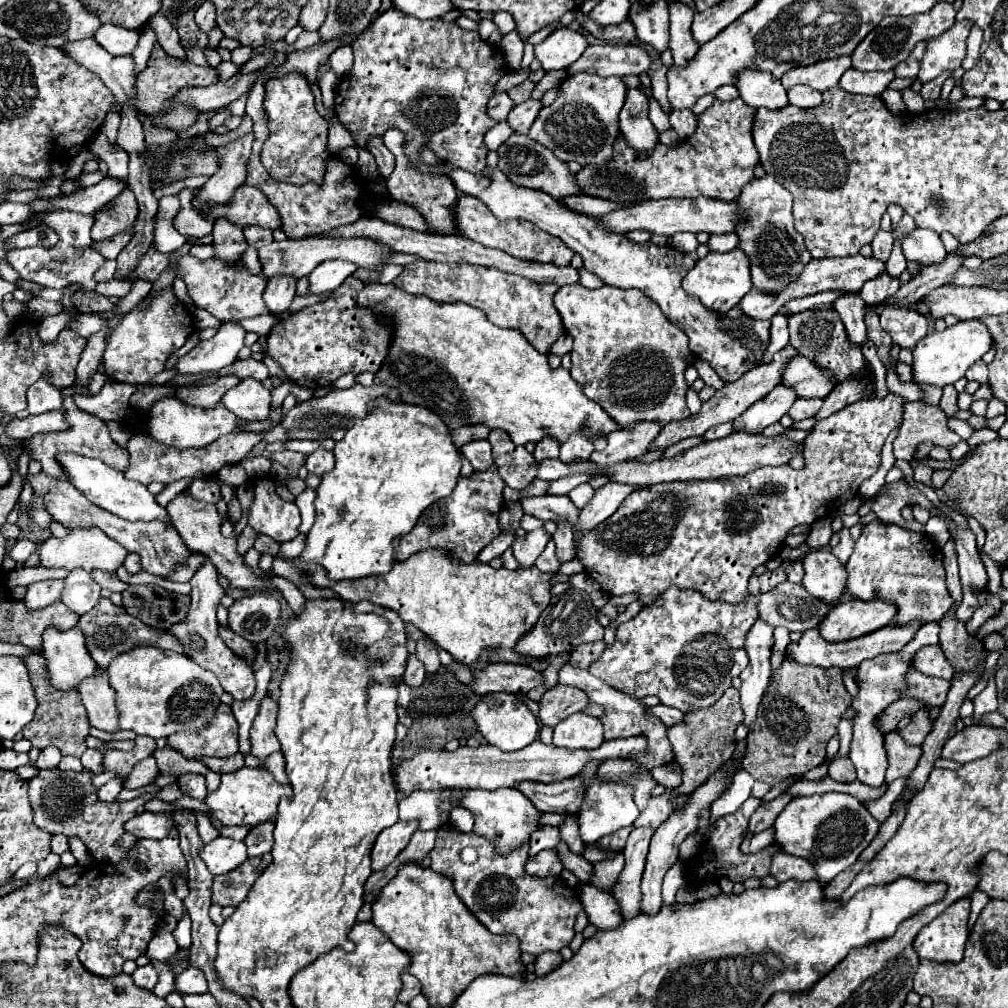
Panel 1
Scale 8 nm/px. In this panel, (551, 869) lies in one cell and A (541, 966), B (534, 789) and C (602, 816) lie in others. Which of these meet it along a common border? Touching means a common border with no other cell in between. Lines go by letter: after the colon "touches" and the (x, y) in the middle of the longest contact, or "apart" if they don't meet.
A: apart
B: apart
C: apart

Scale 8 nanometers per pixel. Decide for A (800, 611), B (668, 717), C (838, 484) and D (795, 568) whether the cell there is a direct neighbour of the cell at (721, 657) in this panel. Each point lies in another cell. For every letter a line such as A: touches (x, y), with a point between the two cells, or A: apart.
A: touches (756, 606)
B: touches (673, 707)
C: touches (698, 592)
D: apart

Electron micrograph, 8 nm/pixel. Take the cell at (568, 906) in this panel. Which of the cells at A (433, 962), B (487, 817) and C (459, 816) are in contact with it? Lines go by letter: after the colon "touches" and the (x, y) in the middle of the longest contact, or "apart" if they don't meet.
A: touches (472, 912)
B: touches (493, 846)
C: touches (459, 829)

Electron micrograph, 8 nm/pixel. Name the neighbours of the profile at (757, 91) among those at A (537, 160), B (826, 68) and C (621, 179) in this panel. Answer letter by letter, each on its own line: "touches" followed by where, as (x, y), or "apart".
A: apart
B: touches (782, 85)
C: touches (747, 104)

